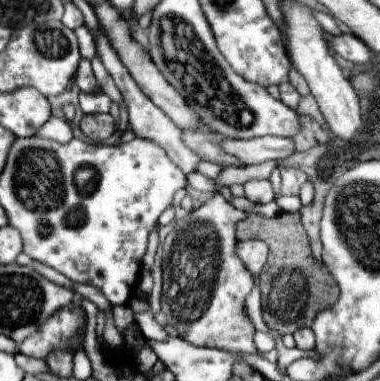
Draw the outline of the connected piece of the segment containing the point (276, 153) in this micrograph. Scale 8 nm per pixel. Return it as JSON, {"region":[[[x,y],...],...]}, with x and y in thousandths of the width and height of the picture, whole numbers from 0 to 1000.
{"region":[[[658,362],[658,367],[579,367],[595,404],[637,420],[642,436],[653,430],[684,430],[705,420],[742,420],[753,409],[774,404],[774,373],[763,362]]]}

